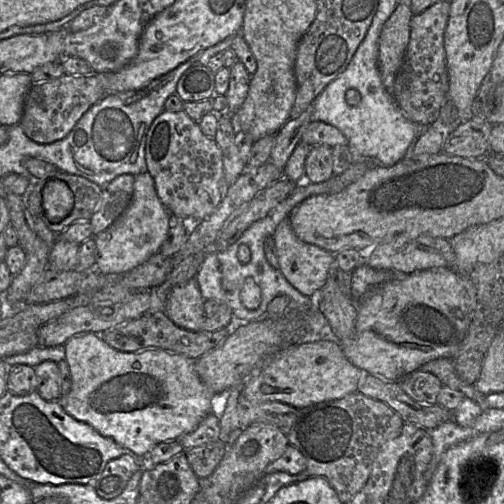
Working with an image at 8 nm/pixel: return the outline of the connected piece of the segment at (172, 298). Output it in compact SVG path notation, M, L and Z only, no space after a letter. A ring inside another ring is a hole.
M193 278L170 290L164 311L179 327L189 331L201 331L206 318L203 303L199 286Z

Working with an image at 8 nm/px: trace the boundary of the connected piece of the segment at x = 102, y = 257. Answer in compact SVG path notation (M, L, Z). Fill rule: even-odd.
M148 172L134 176L133 194L126 209L104 231L94 237L95 269L103 274L123 274L141 265L159 249L174 217L157 196Z

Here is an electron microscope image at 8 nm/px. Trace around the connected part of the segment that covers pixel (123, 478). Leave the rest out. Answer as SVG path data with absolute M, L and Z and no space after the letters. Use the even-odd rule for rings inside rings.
M131 453L110 460L94 482L99 497L111 500L118 497L135 472L142 469L140 458Z

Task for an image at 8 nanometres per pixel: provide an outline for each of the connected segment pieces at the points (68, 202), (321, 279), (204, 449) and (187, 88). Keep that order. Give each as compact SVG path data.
M50 178L42 189L42 207L45 219L57 224L66 218L74 206L74 195L62 180Z
M288 217L277 226L274 242L281 273L300 293L316 299L331 270L335 267L335 254L300 240L293 231Z
M218 439L184 450L187 460L199 479L206 478L216 469L226 452L226 443Z
M203 65L189 68L178 80L175 94L183 102L212 99L215 95L215 73Z

